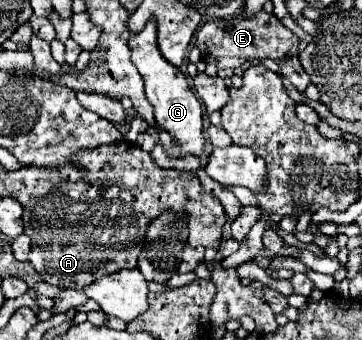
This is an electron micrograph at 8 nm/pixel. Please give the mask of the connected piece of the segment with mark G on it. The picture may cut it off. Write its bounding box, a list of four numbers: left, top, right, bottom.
[129,22,205,158]

